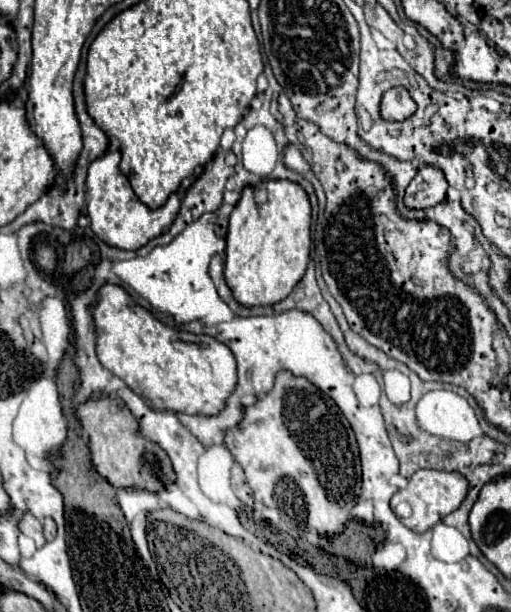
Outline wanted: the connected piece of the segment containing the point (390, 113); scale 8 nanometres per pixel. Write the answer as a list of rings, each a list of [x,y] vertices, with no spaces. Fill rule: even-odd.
[[[388,89],[380,103],[380,113],[386,121],[404,121],[416,111],[416,101],[406,89]]]

